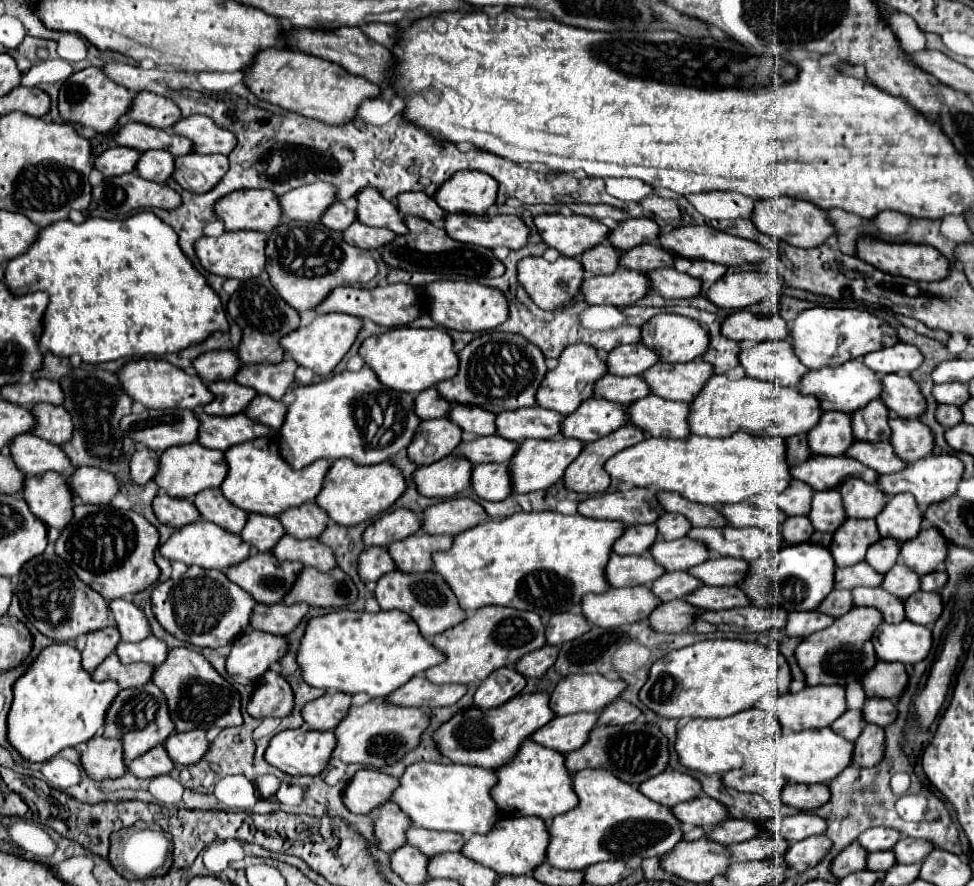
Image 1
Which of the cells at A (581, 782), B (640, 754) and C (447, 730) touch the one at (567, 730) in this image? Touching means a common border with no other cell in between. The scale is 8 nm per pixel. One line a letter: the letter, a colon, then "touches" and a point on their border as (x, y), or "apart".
A: apart
B: touches (586, 741)
C: touches (542, 727)

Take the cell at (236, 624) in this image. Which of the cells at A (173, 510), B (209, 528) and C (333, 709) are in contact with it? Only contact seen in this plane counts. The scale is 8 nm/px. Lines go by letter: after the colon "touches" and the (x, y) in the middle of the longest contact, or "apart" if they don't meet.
A: apart
B: touches (207, 568)
C: apart

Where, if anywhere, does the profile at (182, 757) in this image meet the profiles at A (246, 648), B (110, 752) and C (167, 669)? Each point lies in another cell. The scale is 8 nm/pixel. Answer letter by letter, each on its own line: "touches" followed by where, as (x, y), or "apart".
A: apart
B: apart
C: touches (191, 730)

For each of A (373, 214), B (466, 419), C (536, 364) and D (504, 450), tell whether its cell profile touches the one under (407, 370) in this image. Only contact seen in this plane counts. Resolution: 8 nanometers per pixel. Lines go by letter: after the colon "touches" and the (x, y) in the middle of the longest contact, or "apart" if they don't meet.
A: apart
B: apart
C: touches (455, 374)
D: apart

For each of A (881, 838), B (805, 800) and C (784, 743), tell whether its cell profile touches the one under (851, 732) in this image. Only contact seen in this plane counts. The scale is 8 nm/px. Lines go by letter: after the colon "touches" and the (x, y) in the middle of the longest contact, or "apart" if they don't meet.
A: apart
B: apart
C: touches (840, 734)

